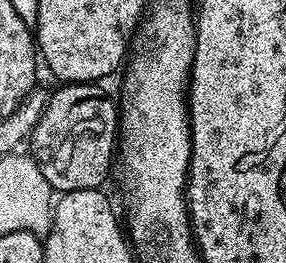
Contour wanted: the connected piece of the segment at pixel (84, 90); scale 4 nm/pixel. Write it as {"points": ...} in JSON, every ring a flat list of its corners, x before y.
{"points":[[92,82,89,84,68,84,64,83,59,86,59,89,54,93,53,91,47,97,47,105,45,110,41,114,41,118,37,122,37,126,33,131,31,131,29,137,29,145,31,144,30,151,33,153,33,158,37,162,37,166,41,170,41,174,45,174,45,182,49,182,49,186,59,194,64,192,72,192,73,190,89,190,90,188,102,189,104,187,103,183,107,180,107,171,111,168,111,155,116,155,117,152,117,133,121,128,121,112,117,107,117,100,111,96,106,96,102,92,100,85,98,83]]}

